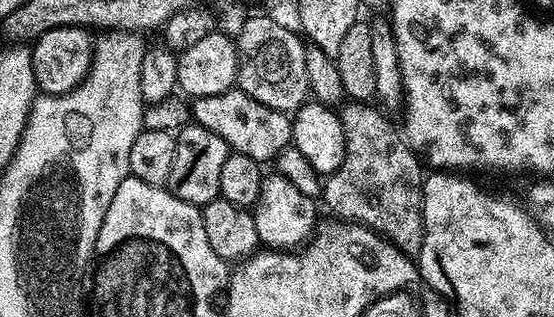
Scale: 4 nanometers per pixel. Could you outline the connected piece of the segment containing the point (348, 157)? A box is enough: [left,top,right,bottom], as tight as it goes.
[321,101,425,255]

